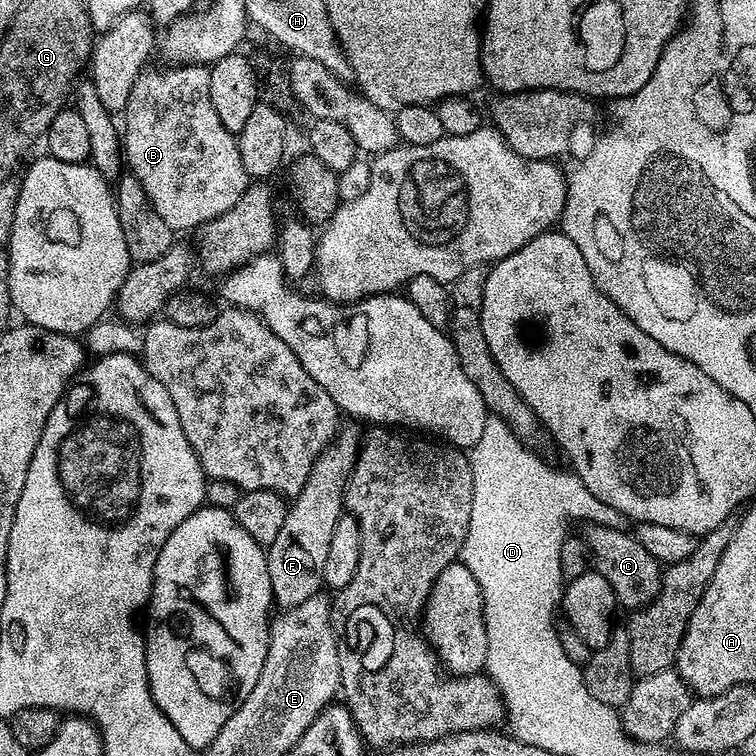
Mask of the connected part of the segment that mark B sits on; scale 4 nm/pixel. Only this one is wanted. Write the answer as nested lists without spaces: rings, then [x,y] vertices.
[[[182,64],[169,67],[169,69],[169,72],[164,73],[145,70],[134,82],[134,90],[130,90],[128,105],[122,113],[122,155],[130,174],[138,178],[138,182],[142,182],[142,190],[146,190],[146,198],[150,198],[154,210],[158,210],[158,214],[166,221],[166,226],[172,228],[173,233],[180,234],[187,228],[199,229],[209,224],[214,218],[226,214],[226,210],[230,210],[230,206],[238,203],[244,191],[249,188],[250,177],[246,174],[246,166],[242,166],[242,154],[237,137],[230,130],[226,130],[226,126],[222,126],[222,118],[218,118],[218,110],[214,110],[214,102],[210,102],[208,68],[202,64]]]

